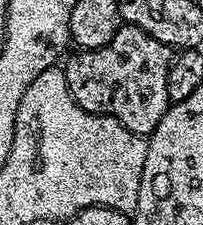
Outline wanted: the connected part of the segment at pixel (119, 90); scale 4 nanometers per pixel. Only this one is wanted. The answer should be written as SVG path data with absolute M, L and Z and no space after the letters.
M121 25L116 36L105 47L80 49L75 53L77 55L67 56L68 64L66 59L62 70L66 77L66 85L80 108L95 115L109 115L110 118L119 121L123 127L133 131L135 135L145 137L151 135L170 106L166 93L166 77L168 67L174 58L173 48L167 47L165 43L146 34L142 29Z

